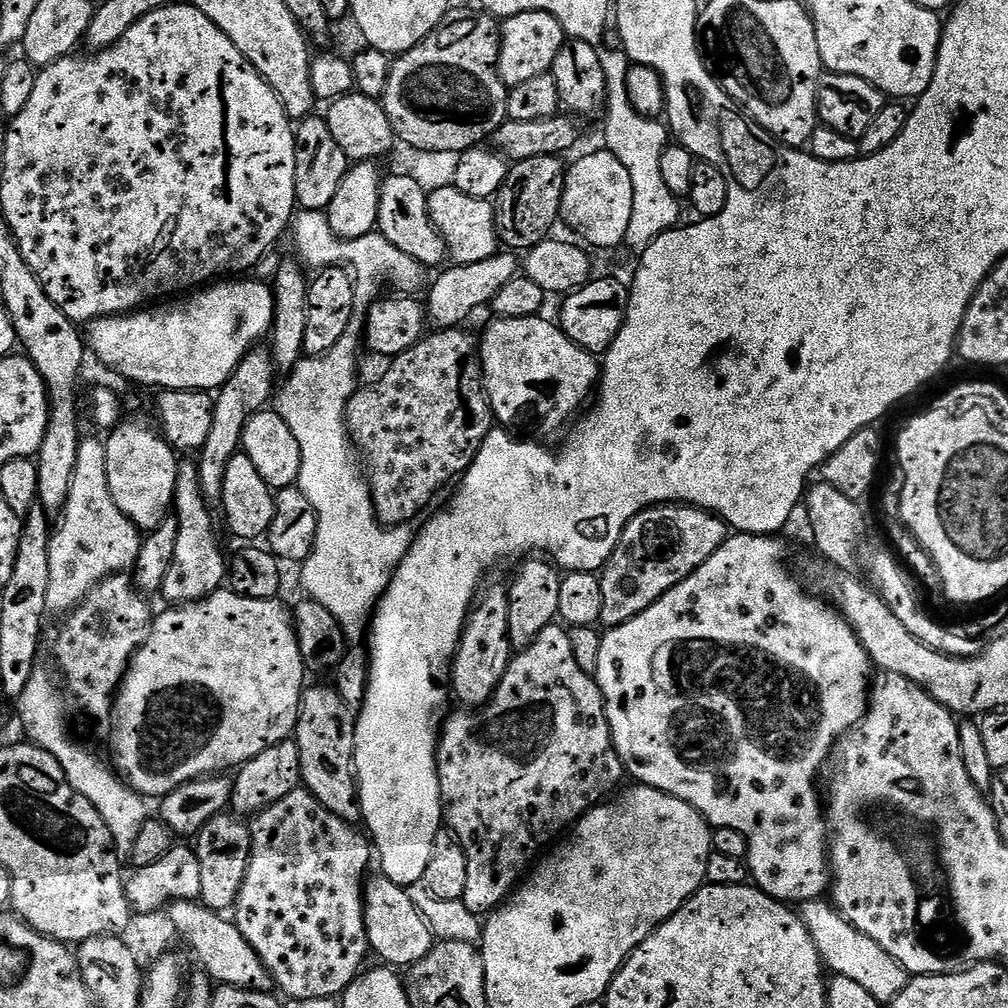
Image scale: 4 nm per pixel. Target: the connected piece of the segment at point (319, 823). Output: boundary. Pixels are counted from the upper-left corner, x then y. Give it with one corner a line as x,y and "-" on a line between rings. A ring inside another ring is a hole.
303,786
286,794
282,802
274,802
274,806
256,813
250,827
250,862
234,905
234,922
242,938
254,946
272,976
273,985
281,988
288,1000
339,997
356,981
365,967
364,959
370,956
362,887
369,875
368,863
374,860
369,837
363,831
360,833
357,825
338,818
338,814
330,814

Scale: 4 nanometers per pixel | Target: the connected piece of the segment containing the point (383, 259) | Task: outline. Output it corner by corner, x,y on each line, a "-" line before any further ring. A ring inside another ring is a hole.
324,212
295,213
290,225
290,237
294,240
297,261
307,269
321,270
331,267
346,267
356,275
355,299
362,302
375,301
379,297
382,284
390,284
402,294
412,294
422,282
423,265
418,264
408,254
394,246
379,231
372,231
362,238
344,240
338,238
330,228

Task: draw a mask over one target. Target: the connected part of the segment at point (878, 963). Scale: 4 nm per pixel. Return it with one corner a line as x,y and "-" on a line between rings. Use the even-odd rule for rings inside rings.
827,899
811,900
803,905
802,919
829,973
854,978
858,986
866,986
866,990
870,990
870,994
874,994
874,998
881,1002
891,1002
908,985
910,976
902,965
893,956
886,954
886,950
882,950
874,938
866,938
862,930
846,922
846,918
842,918
842,914

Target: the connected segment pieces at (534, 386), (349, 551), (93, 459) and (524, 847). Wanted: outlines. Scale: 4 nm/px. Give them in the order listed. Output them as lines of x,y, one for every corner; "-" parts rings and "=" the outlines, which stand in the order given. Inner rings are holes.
543,315
493,319
494,322
485,330
484,337
479,337
478,351
482,383
488,394
493,417
498,418
499,423
508,430
525,428
526,431
537,432
540,436
552,436
555,432
563,433
589,403
594,389
599,385
602,364
593,353
570,342
570,338
566,338
566,334
560,329
559,323
552,321
551,324
544,319
=
351,326
326,353
301,358
291,372
283,377
274,396
274,411
280,415
282,422
286,422
286,426
290,426
290,431
298,441
298,450
302,450
298,486
302,494
310,498
310,506
314,506
314,514
318,518
316,541
312,553
303,561
301,568
304,569
300,572
303,595
318,602
318,606
326,606
326,610
334,614
338,626
344,631
344,639
348,642
360,642
363,636
365,639
372,613
376,611
377,604
390,586
396,567
400,565
402,558
406,558
414,535
411,527
385,526
377,520
372,506
372,491
368,488
362,471
362,461
348,435
348,399
358,387
356,355
360,348
362,352
361,333
=
81,439
70,494
50,542
49,613
67,614
106,577
123,573
135,565
142,532
120,512
107,488
105,441
=
554,622
550,626
546,626
546,630
542,630
542,634
538,634
538,638
533,644
519,649
513,655
506,674
490,703
479,710
456,710
460,712
454,713
453,716
451,713
442,724
442,731
436,746
436,773
440,787
440,805
444,807
442,820
466,854
466,894
463,902
475,914
491,913
505,903
517,885
521,883
522,877
529,871
533,861
553,841
563,837
581,816
586,815
597,804
609,799
625,783
623,780
626,780
624,763
621,762
620,756
612,744
612,731
604,709
604,695
601,694
600,687
596,685
595,675
582,670
582,666
578,666
578,658
574,658
574,649
570,646
568,634
569,629
559,623

